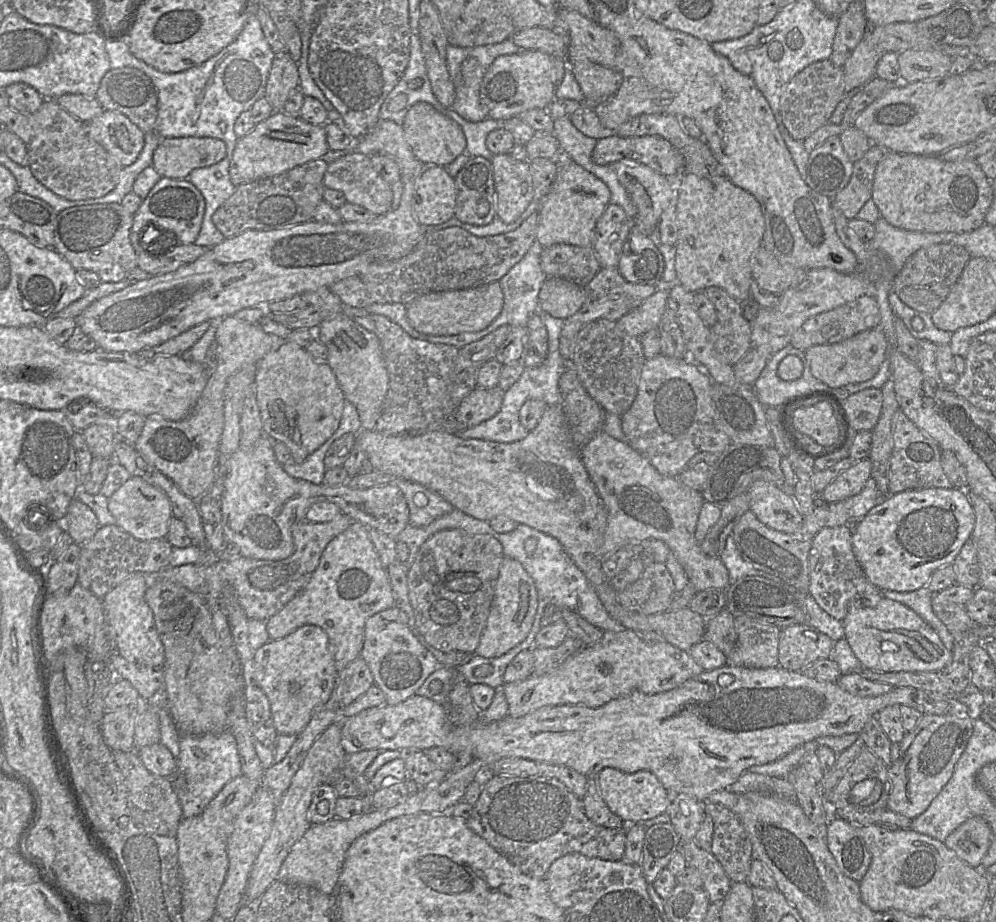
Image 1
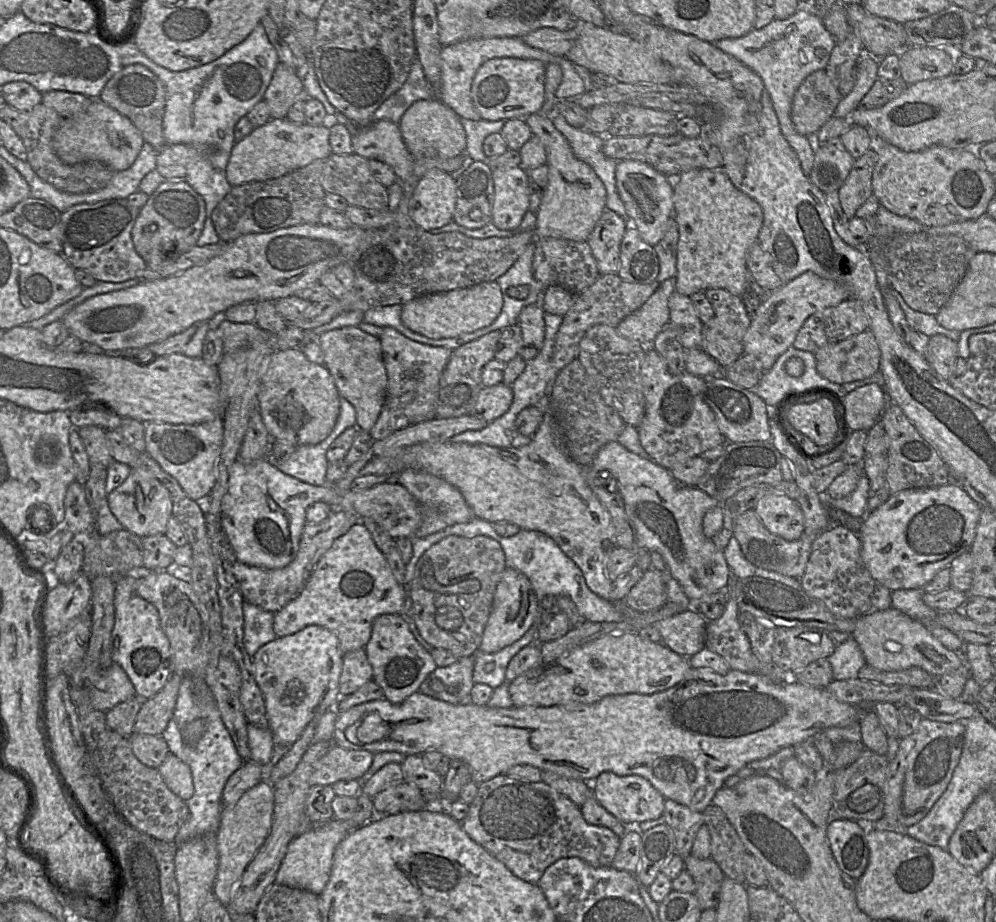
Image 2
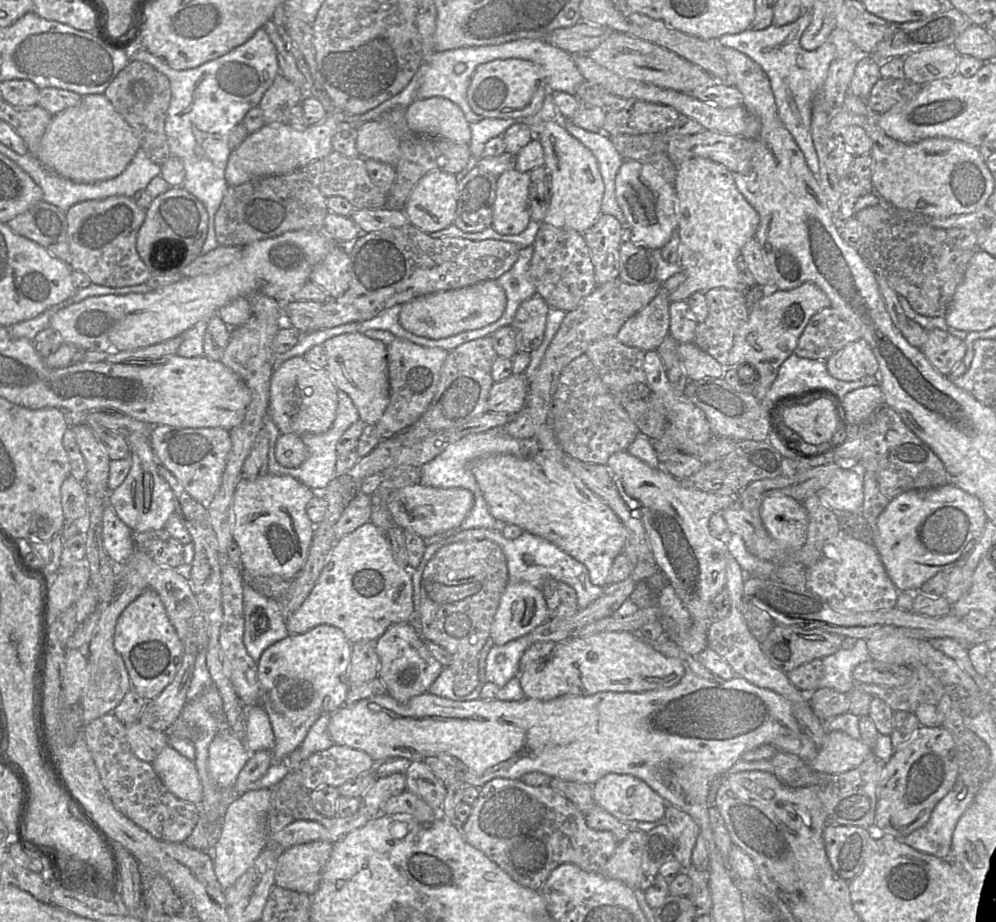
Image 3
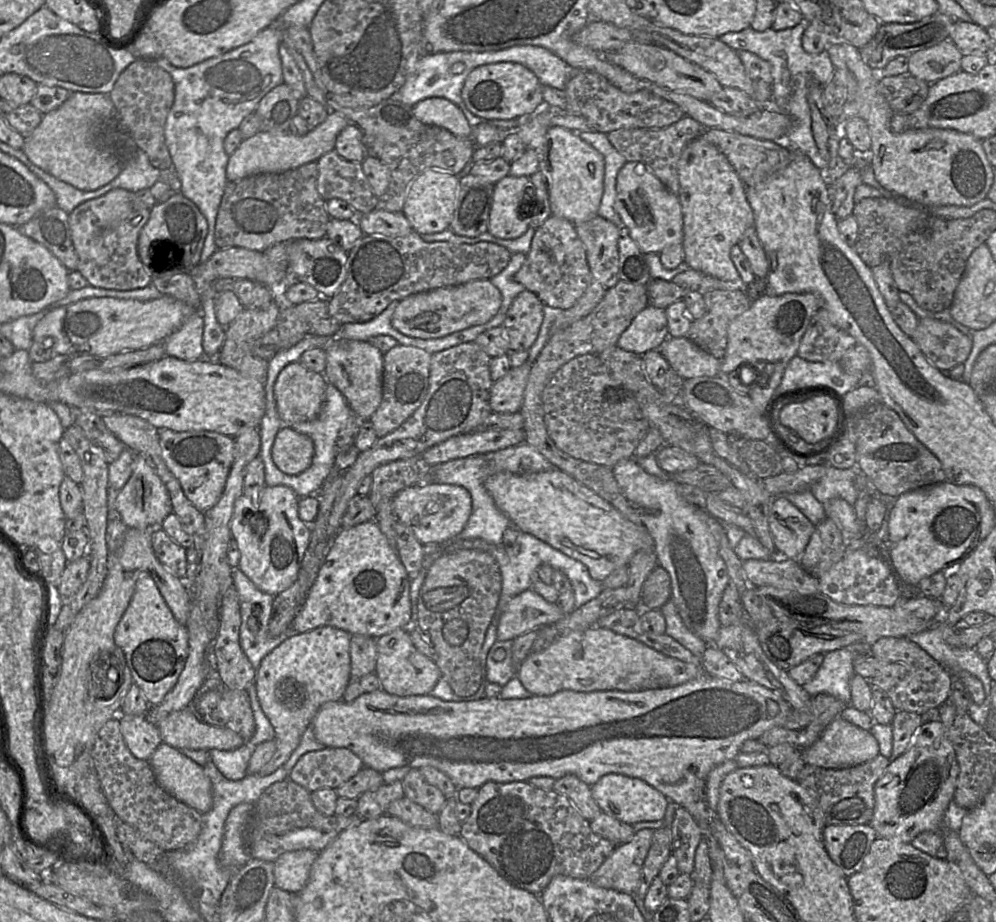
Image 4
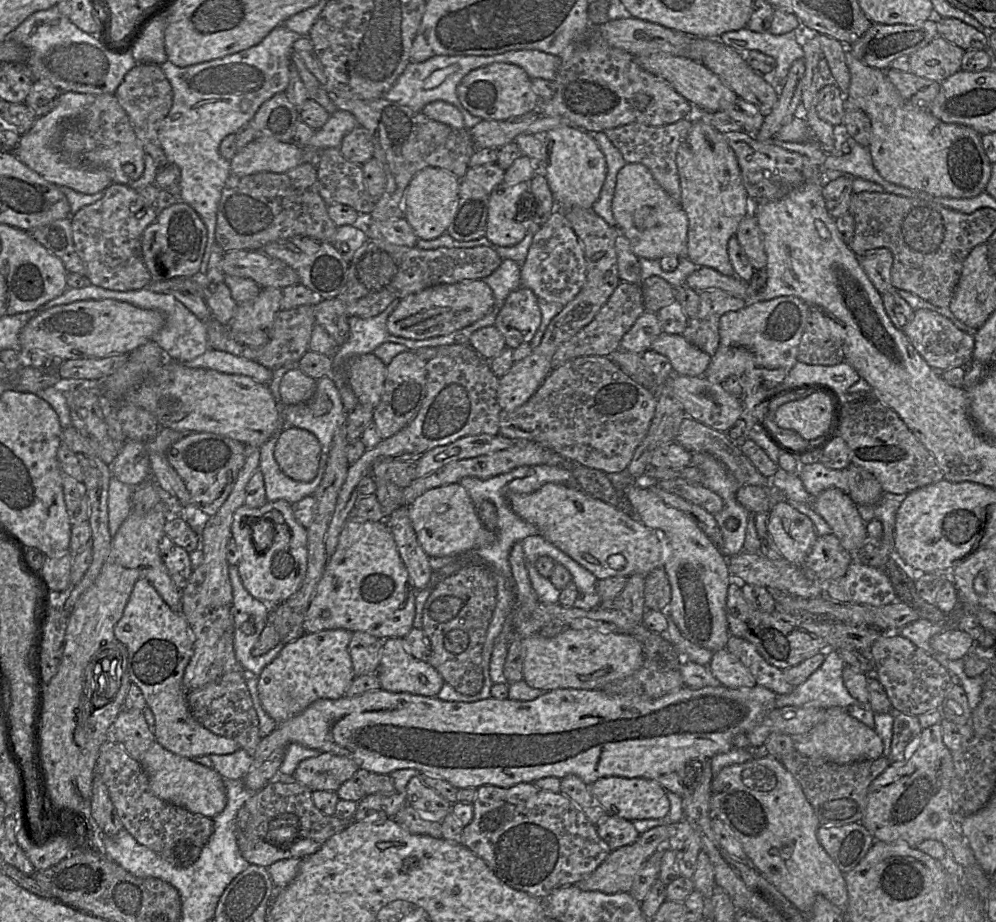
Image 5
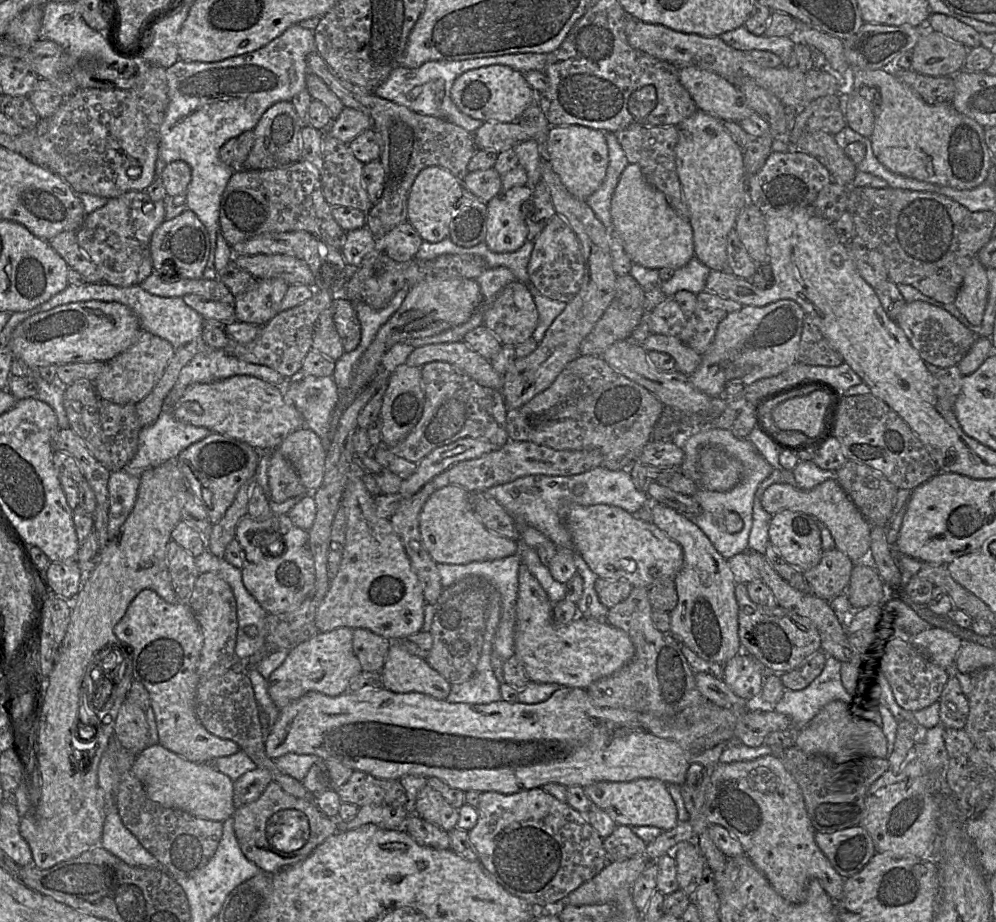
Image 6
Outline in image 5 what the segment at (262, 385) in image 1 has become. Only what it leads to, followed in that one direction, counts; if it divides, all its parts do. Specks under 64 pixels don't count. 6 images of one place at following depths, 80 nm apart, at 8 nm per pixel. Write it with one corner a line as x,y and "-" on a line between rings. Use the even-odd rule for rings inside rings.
298,365
289,369
281,378
279,394
285,405
308,401
316,392
316,380
306,375

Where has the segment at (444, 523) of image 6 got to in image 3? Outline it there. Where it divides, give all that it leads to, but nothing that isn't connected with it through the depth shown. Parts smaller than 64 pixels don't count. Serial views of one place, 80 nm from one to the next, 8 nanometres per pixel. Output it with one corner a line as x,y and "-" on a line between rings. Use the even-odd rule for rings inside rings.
411,485
394,490
387,499
387,509
393,524
423,539
458,528
473,506
473,495
464,488

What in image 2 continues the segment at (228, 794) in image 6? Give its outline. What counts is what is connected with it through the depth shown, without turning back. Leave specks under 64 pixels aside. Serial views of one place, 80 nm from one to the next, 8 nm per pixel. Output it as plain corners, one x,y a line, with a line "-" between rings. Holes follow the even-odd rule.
169,753
157,769
166,786
181,800
189,800
194,792
189,766

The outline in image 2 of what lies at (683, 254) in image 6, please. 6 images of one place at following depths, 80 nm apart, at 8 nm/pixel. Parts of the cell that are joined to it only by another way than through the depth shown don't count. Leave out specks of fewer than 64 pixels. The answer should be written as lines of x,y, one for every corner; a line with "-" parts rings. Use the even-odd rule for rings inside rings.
636,160
618,161
616,186
624,203
628,222
635,227
644,242
656,246
663,238
670,218
673,218
673,181
651,166

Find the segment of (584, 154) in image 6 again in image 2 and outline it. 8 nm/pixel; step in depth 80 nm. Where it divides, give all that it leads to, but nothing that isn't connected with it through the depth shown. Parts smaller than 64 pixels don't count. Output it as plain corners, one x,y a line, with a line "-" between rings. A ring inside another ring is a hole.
535,113
526,117
525,122
533,136
542,142
547,153
548,185
536,213
536,238
587,242
607,208
607,191
603,182
588,164
575,156
566,138
553,125
550,116

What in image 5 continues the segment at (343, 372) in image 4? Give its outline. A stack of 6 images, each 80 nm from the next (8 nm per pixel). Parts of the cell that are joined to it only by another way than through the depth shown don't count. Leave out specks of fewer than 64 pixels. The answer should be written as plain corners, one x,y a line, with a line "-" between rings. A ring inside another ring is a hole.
374,353
352,357
348,381
359,405
371,409
378,406
384,389
386,371
386,365

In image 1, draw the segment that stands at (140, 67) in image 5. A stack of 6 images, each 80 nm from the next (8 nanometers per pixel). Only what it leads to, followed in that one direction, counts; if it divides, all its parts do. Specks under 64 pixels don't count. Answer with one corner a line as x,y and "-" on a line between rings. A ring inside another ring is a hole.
133,67
110,69
100,82
96,99
104,110
124,114
144,133
155,131
158,115
158,94
151,79
142,71

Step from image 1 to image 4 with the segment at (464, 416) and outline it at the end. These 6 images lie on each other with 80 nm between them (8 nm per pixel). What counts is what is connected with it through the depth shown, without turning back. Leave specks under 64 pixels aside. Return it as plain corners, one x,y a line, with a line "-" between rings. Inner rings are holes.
526,361
519,367
512,367
507,375
493,383
490,391
492,412
515,413
520,411
532,364

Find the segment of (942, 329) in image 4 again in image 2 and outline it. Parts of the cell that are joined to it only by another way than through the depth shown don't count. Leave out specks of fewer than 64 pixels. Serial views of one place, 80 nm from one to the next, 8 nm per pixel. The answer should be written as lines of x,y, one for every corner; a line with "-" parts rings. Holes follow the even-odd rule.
942,334
929,337
926,360
942,379
948,381
954,375
958,356
957,342

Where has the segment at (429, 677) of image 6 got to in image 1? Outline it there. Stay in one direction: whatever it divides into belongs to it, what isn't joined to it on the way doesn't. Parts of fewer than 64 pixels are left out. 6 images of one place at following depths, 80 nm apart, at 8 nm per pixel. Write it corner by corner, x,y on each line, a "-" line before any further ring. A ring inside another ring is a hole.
396,606
369,617
365,623
364,643
360,657
371,670
374,684
385,695
385,704
394,706
416,694
426,678
439,663
413,635
411,629
400,620
400,609

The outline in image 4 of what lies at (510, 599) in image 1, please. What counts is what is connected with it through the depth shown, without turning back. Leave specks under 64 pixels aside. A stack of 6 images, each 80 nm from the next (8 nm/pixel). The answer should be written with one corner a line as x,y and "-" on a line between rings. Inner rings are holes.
533,589
513,597
500,615
497,641
513,640
541,627
552,625
567,614
556,603
547,602

